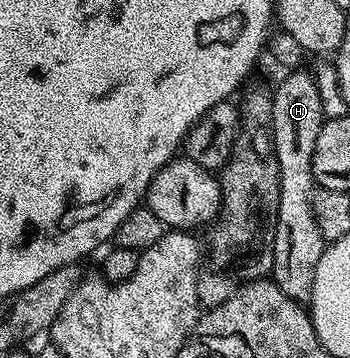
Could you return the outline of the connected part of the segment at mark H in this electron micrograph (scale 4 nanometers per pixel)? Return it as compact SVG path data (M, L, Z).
M288 71L287 77L276 86L271 96L271 139L275 142L279 167L279 205L269 276L278 288L289 294L289 298L307 302L311 298L317 262L321 262L325 247L321 230L317 230L317 218L313 218L311 209L311 194L317 187L313 174L313 150L325 117L314 75L303 71Z

